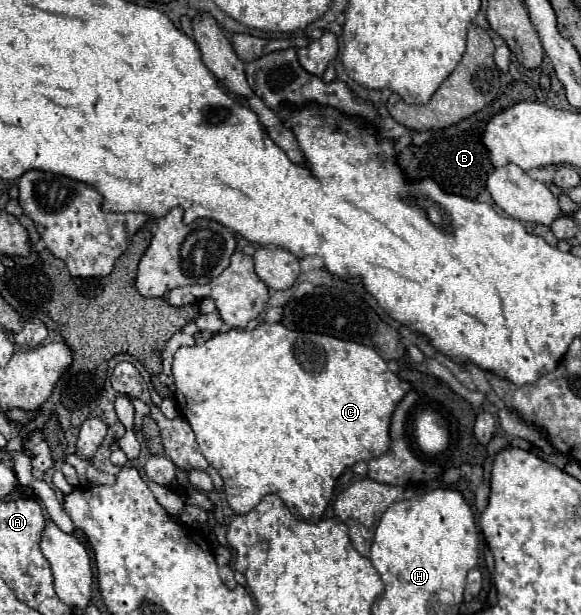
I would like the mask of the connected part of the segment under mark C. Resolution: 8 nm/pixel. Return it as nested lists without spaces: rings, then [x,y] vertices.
[[[263,323],[257,329],[251,331],[225,331],[217,333],[211,339],[207,339],[203,345],[193,345],[193,347],[179,347],[173,359],[173,377],[175,377],[175,403],[179,413],[189,421],[189,425],[195,431],[199,449],[203,457],[219,471],[223,477],[223,489],[227,495],[227,501],[231,509],[239,515],[251,511],[265,495],[275,493],[283,499],[283,503],[289,509],[295,509],[299,517],[303,519],[319,519],[325,512],[329,501],[333,498],[333,487],[335,487],[335,477],[343,473],[343,469],[355,465],[357,461],[369,461],[373,457],[379,457],[389,449],[389,421],[391,413],[397,407],[397,403],[405,397],[405,393],[411,389],[407,381],[401,381],[395,373],[389,371],[387,363],[373,351],[371,347],[353,343],[353,341],[343,341],[337,337],[321,335],[321,333],[303,333],[303,331],[291,331],[283,327],[281,323],[269,325]]]

